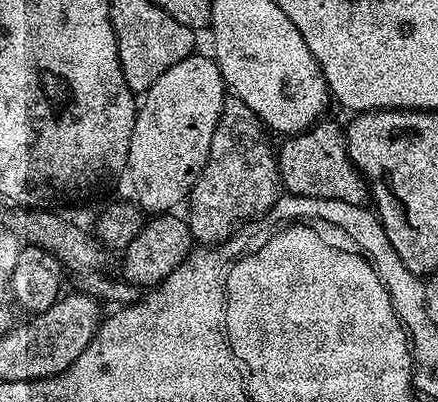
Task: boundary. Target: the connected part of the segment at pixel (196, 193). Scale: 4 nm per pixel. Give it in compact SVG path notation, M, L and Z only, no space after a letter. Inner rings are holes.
M236 101L234 105L224 109L213 132L208 160L191 189L191 207L185 211L191 237L203 248L224 242L243 223L273 208L281 196L277 150L267 139L264 122L245 103Z

